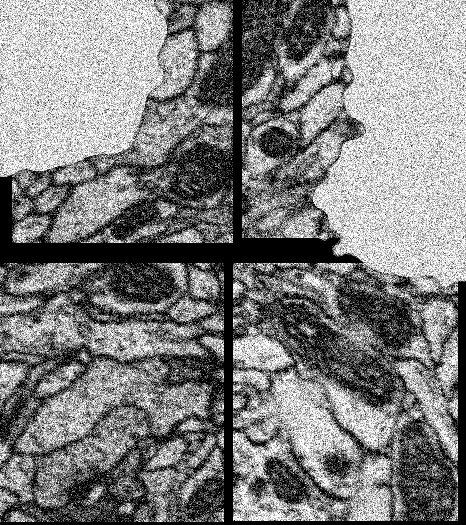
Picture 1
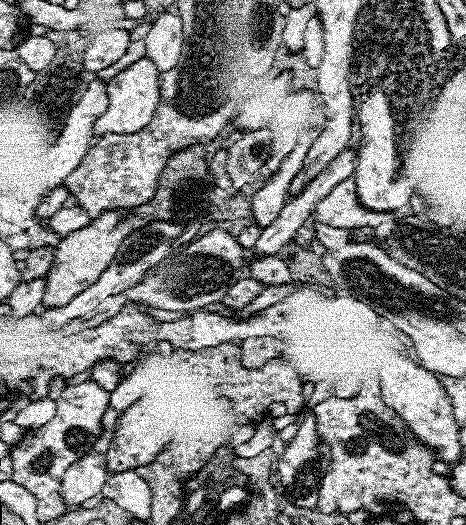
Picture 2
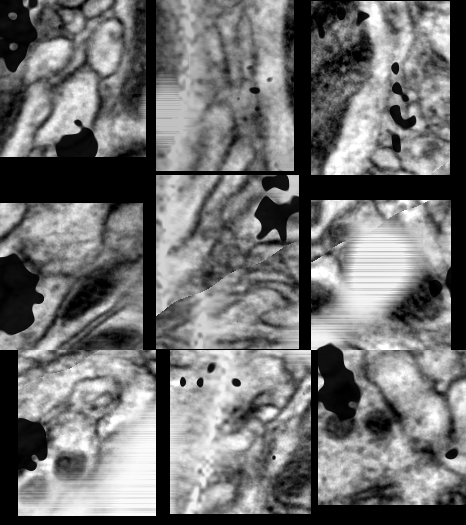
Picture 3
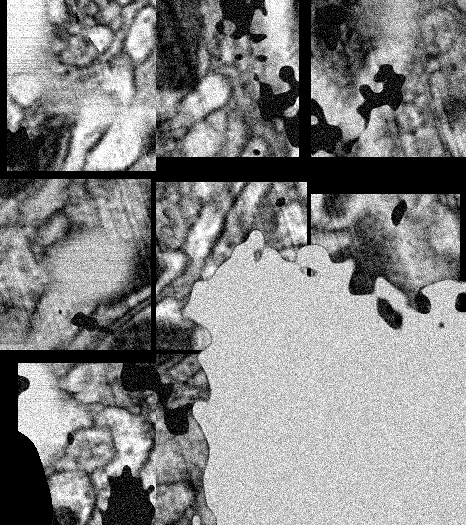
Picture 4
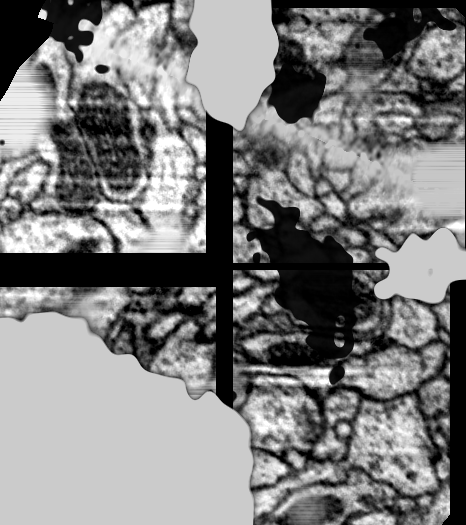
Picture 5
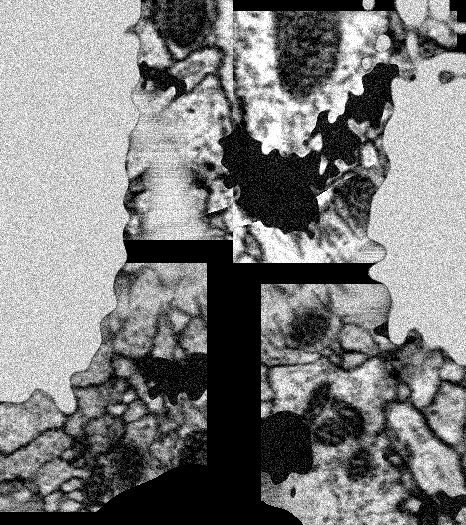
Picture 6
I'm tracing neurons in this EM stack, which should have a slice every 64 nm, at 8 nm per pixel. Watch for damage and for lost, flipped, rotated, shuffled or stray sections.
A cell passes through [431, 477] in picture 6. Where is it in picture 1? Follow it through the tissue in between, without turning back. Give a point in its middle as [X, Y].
[321, 447]

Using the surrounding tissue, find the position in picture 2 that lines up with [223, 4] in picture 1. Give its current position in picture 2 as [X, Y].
[171, 21]

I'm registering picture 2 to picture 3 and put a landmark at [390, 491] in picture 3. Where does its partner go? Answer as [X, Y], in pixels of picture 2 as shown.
[404, 516]

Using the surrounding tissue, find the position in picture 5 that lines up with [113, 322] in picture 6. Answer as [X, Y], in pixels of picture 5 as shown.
[402, 210]

